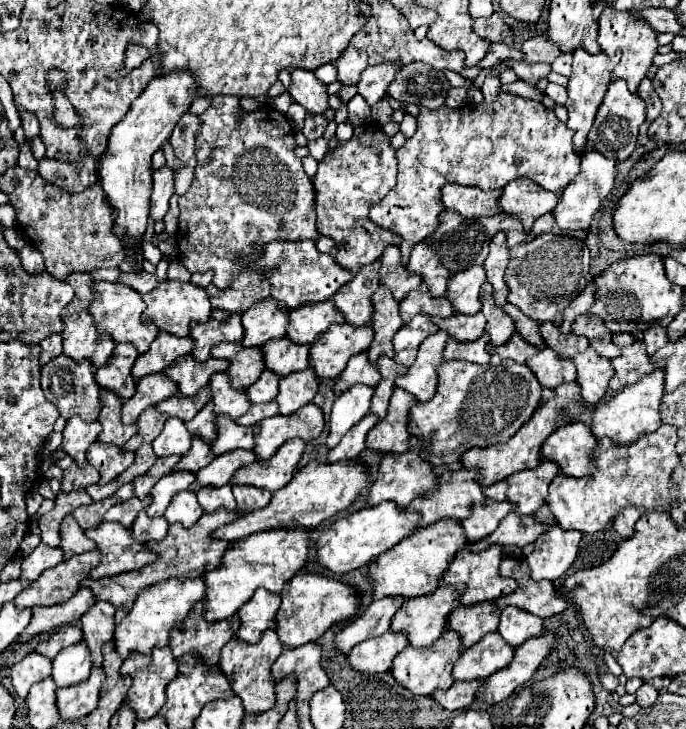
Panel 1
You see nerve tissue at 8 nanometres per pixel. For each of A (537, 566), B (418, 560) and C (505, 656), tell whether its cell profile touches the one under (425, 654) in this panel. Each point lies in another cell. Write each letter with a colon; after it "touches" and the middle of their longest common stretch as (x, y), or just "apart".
A: apart
B: apart
C: touches (454, 665)

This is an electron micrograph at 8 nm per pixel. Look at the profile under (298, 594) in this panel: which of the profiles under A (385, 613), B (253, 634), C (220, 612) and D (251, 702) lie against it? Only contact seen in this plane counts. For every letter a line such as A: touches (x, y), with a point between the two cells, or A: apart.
A: touches (350, 619)
B: touches (278, 610)
C: touches (290, 579)
D: touches (279, 637)

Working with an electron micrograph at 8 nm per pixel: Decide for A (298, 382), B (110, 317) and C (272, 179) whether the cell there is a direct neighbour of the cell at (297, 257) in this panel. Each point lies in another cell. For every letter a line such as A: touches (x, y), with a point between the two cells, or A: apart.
A: apart
B: apart
C: touches (291, 241)

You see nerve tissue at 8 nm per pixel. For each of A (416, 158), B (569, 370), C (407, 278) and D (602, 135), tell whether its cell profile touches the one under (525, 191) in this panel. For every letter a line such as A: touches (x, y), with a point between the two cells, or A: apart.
A: touches (532, 181)
B: apart
C: apart
D: apart

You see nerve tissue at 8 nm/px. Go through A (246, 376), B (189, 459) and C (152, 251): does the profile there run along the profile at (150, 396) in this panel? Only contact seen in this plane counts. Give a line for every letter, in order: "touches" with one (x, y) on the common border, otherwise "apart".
A: apart
B: apart
C: apart

